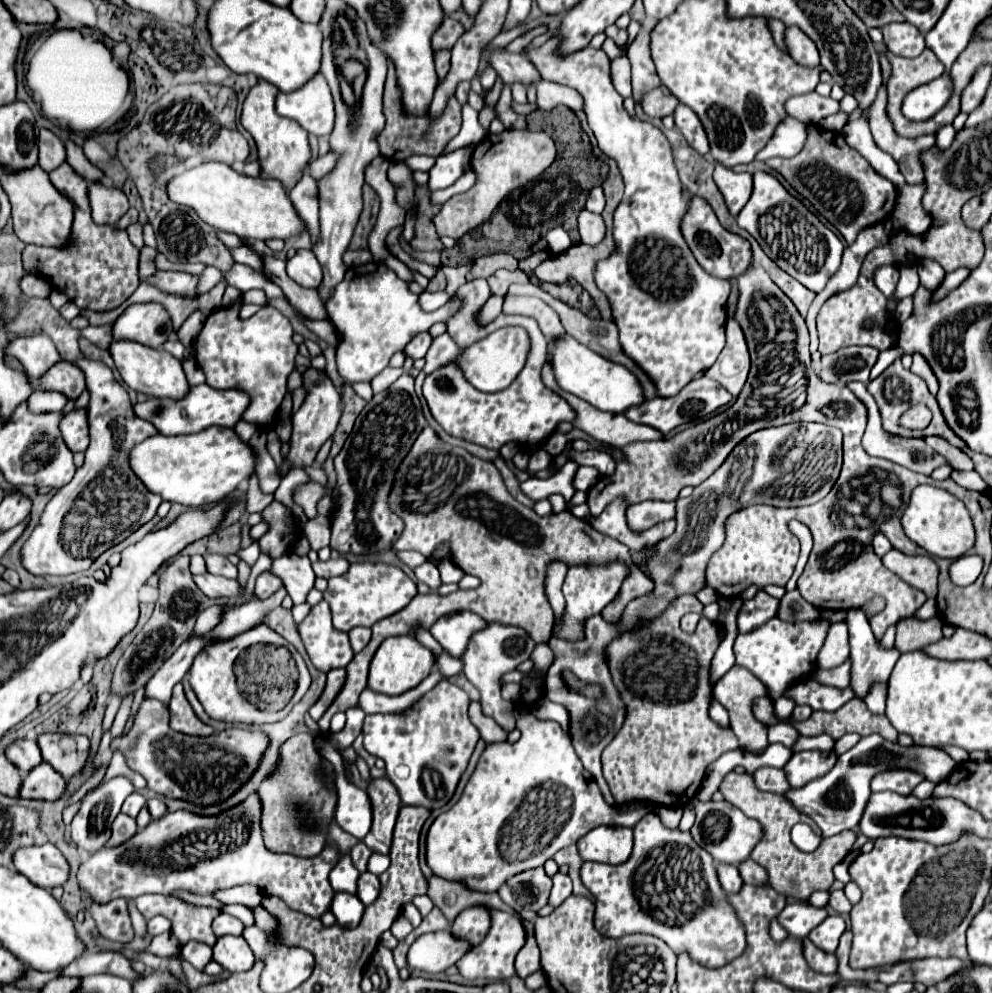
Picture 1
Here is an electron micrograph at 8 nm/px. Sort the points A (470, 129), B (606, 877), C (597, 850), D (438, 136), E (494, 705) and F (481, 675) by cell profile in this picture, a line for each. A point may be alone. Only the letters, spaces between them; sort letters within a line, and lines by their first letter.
A
B
C
D
E F

